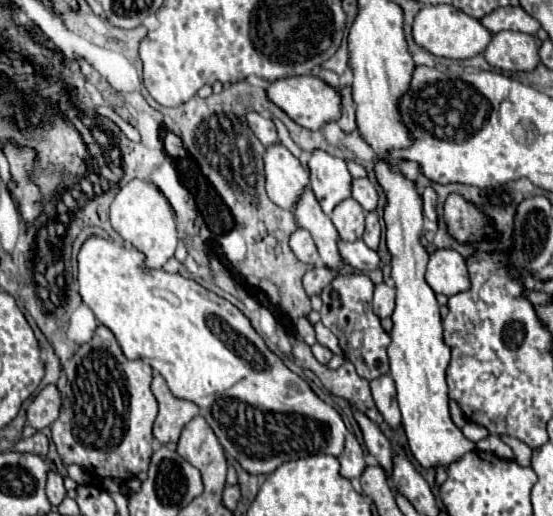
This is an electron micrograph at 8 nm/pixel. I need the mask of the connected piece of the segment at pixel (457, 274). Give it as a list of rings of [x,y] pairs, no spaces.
[[[437,250],[429,258],[427,284],[435,294],[455,296],[471,288],[467,264],[455,250]]]

